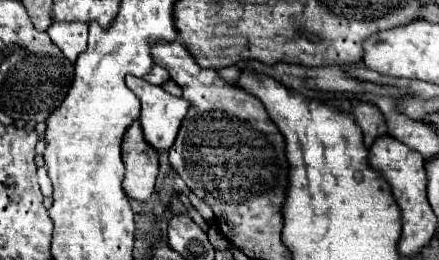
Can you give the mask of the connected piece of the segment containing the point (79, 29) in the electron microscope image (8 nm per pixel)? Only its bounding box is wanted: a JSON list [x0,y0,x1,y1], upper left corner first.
[47,22,87,62]

